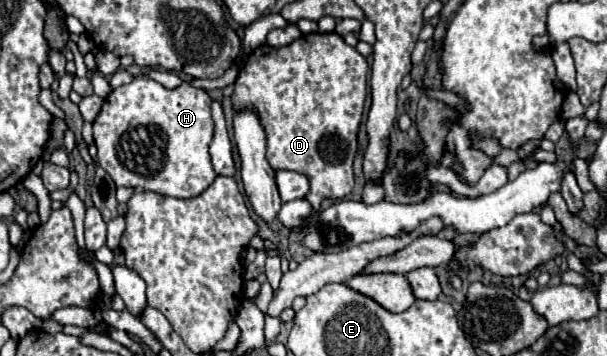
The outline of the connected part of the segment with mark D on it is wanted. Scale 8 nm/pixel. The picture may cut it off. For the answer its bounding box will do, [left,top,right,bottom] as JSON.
[231,32,369,210]

